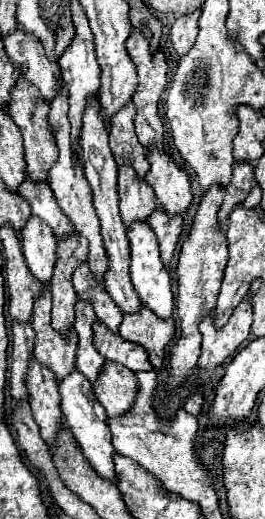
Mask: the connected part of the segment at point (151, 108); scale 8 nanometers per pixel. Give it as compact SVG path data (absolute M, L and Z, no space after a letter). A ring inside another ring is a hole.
M141 26L141 28L133 28L133 32L129 34L127 42L125 42L125 48L129 50L129 58L133 60L135 68L137 68L137 88L133 92L133 102L137 106L137 114L135 114L135 134L139 138L139 142L149 148L149 146L157 146L157 142L163 140L163 122L157 114L157 106L159 106L159 98L161 98L161 92L165 90L165 84L167 84L167 78L165 78L165 72L167 72L167 62L165 62L165 56L161 50L157 52L151 52L149 48L149 40L151 40L151 30L147 26Z

